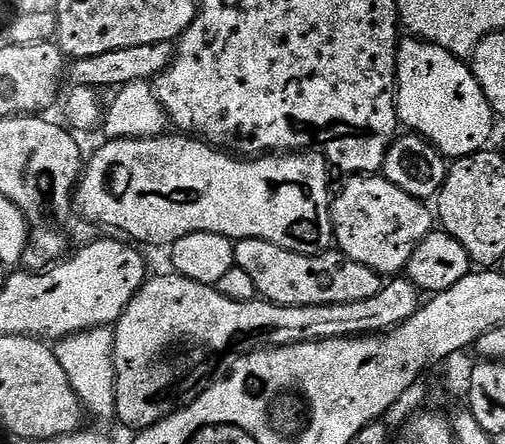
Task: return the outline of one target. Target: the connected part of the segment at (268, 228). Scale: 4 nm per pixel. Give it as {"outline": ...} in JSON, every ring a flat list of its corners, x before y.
{"outline":[[164,133,157,138,148,139,110,139,102,142,97,155,88,156,81,172,80,182,75,192,75,207,84,218,100,224,102,228,114,227,122,236,128,237,134,244,150,243,153,247,171,245,191,233,219,233,223,237,234,241,239,239,262,239,271,241,283,249,292,251,314,250,313,242,317,239,317,214,321,211,321,187,329,183,330,172,327,170,327,160,324,154,316,150,304,153,266,153,260,157,234,157,196,137,190,137,184,133]]}

